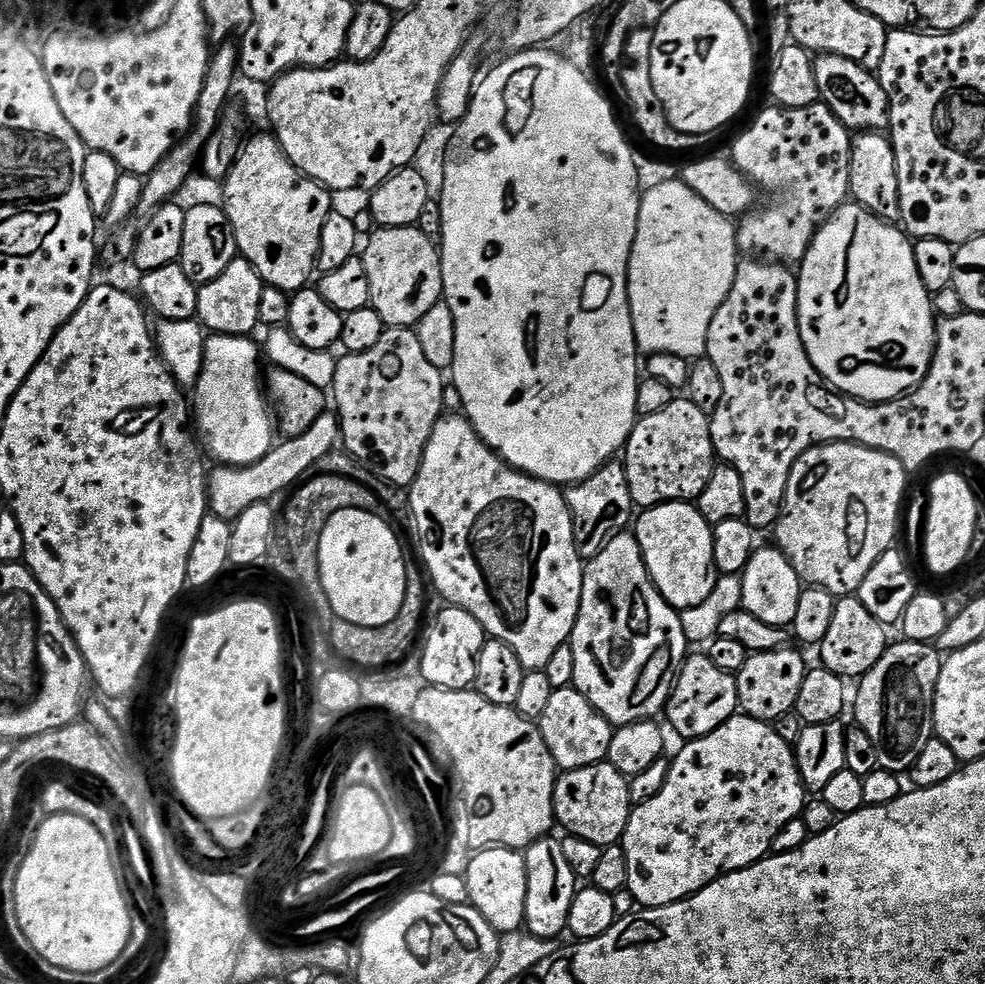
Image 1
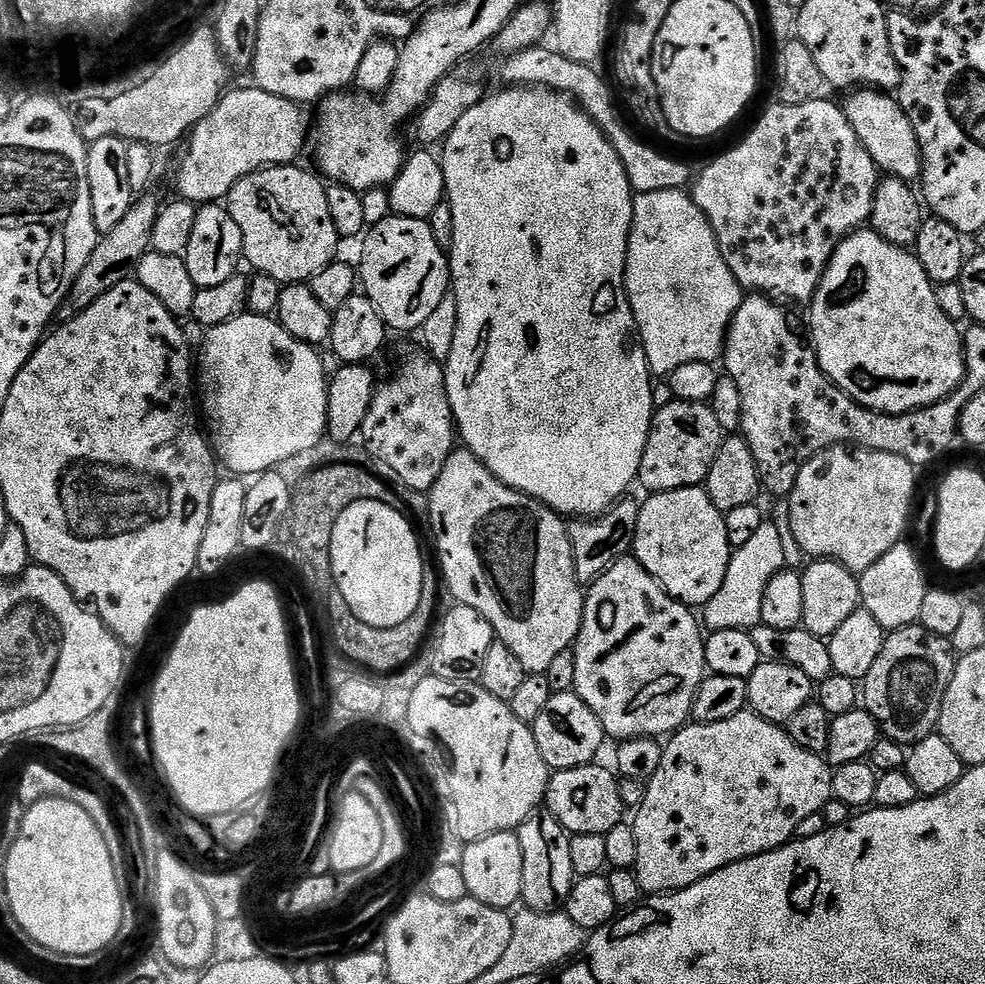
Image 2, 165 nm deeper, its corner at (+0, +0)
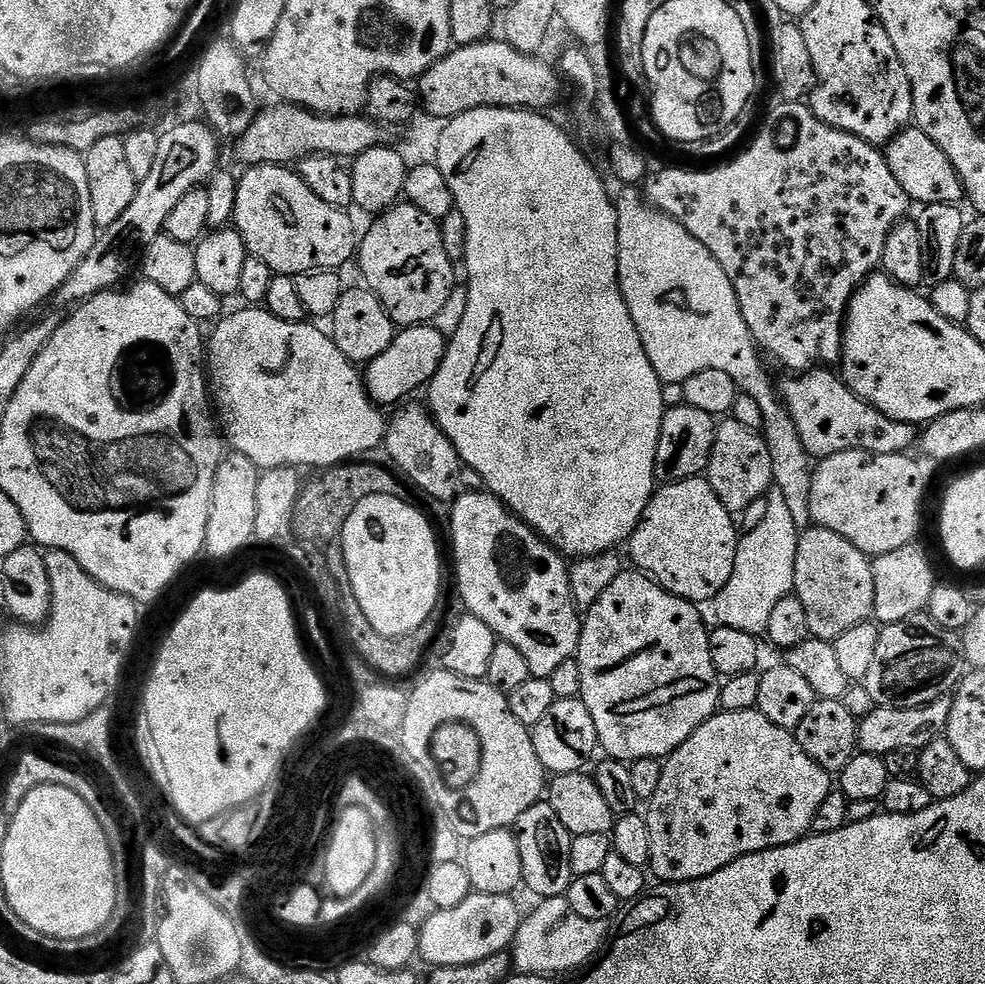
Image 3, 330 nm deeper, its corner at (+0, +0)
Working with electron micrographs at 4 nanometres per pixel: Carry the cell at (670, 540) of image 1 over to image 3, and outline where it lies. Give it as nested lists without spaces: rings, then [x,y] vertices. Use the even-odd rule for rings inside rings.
[[[707,479],[683,480],[657,487],[652,493],[652,501],[640,519],[640,525],[632,531],[631,540],[627,541],[626,549],[632,555],[637,569],[645,576],[651,576],[670,594],[683,600],[691,600],[697,606],[715,601],[716,596],[730,582],[730,574],[734,574],[734,558],[738,543],[738,524],[733,513],[718,502],[718,494],[708,485]]]

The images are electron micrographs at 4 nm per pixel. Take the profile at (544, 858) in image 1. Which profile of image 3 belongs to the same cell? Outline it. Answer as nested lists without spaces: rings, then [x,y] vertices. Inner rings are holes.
[[[541,802],[530,806],[522,818],[518,818],[514,825],[518,851],[522,853],[523,887],[529,888],[536,898],[562,896],[567,893],[574,879],[570,870],[570,842],[573,835],[558,822],[558,814],[554,814],[552,805]]]

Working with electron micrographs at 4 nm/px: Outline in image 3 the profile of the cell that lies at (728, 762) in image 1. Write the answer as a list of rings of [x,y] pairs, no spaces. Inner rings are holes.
[[[756,708],[741,712],[717,711],[678,750],[663,761],[662,782],[647,805],[650,826],[650,872],[660,882],[681,884],[706,878],[743,856],[781,848],[812,832],[814,814],[826,794],[834,791],[833,777],[798,746],[789,729],[774,726]]]

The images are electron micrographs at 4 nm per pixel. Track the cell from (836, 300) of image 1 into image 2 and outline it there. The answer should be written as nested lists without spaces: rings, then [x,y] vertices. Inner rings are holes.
[[[871,230],[850,232],[844,237],[841,244],[832,249],[832,257],[822,274],[822,282],[818,286],[814,298],[810,301],[811,308],[812,336],[810,335],[810,343],[816,350],[821,370],[850,399],[859,402],[863,408],[868,408],[872,412],[885,412],[891,416],[897,416],[903,412],[913,412],[946,399],[962,382],[964,377],[964,338],[961,329],[956,329],[959,328],[957,321],[946,318],[946,314],[942,314],[942,306],[938,306],[938,298],[932,279],[928,277],[926,270],[922,270],[919,258],[907,248],[899,248],[897,244],[886,242],[886,238],[882,238],[876,232]]]

